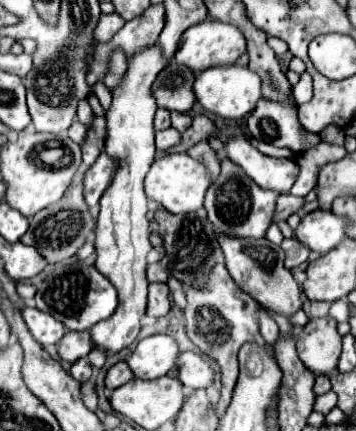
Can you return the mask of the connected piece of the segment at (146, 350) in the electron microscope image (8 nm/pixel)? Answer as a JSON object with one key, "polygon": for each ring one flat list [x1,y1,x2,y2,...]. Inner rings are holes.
{"polygon":[[157,334,139,340,131,358,127,360,137,378,159,378,169,374,179,358,177,342,167,334]]}

